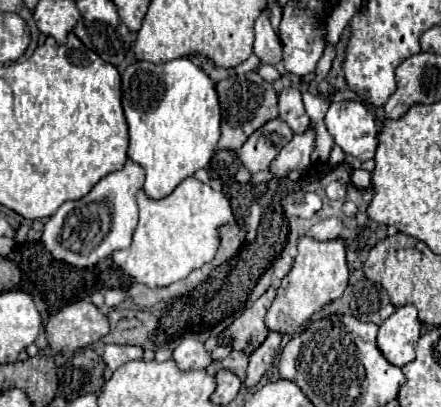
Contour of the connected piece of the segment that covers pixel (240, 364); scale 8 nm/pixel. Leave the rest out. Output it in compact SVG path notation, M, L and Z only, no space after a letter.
M230 352L224 360L212 362L210 368L208 368L208 372L210 372L210 374L216 374L218 370L230 370L230 372L234 372L240 380L244 380L246 366L248 366L248 356L246 356L244 352Z

